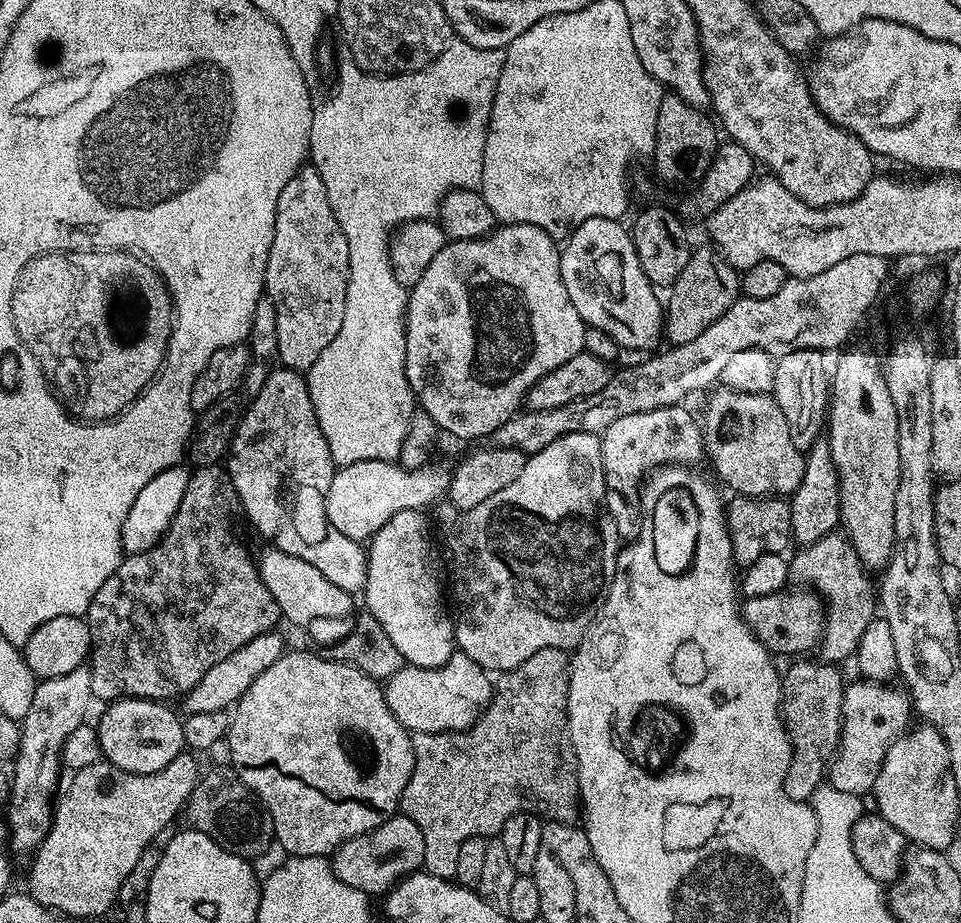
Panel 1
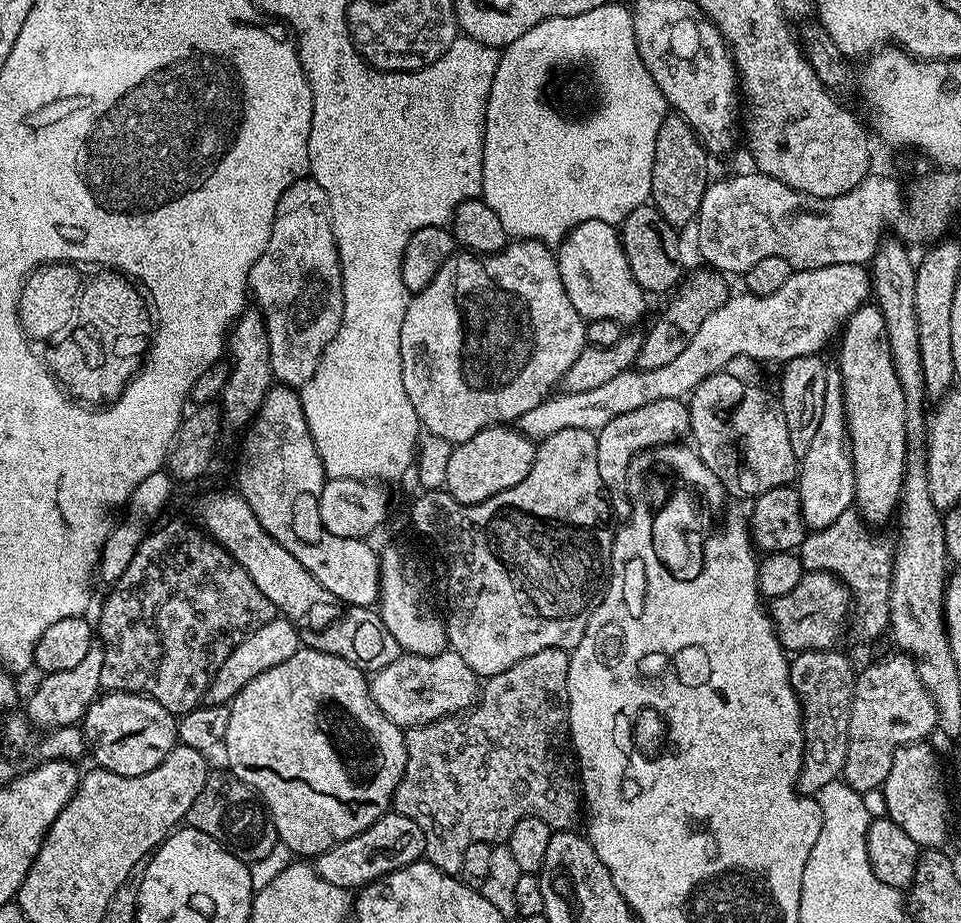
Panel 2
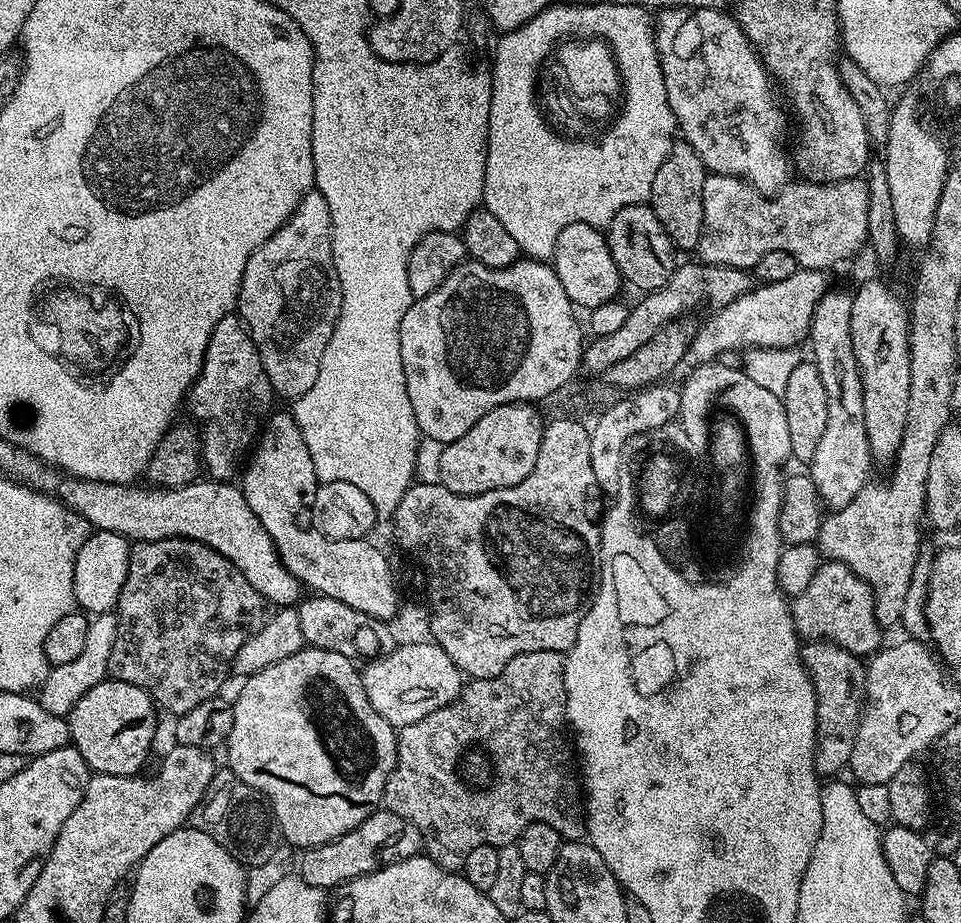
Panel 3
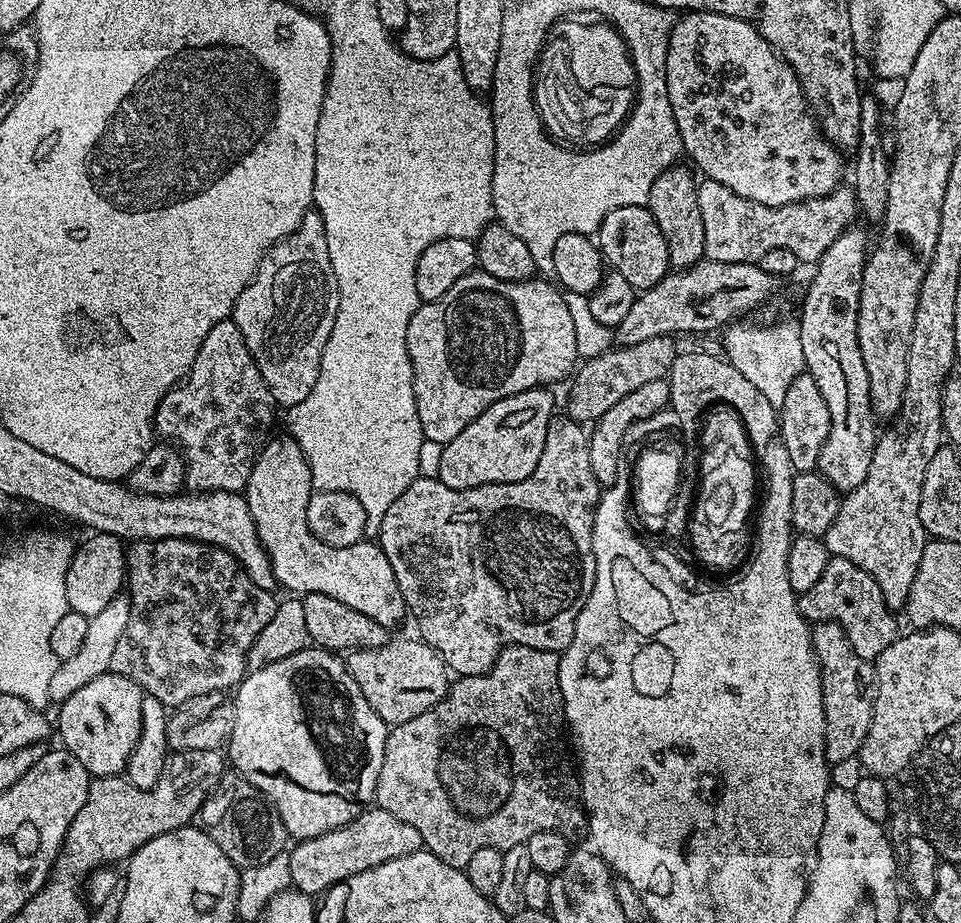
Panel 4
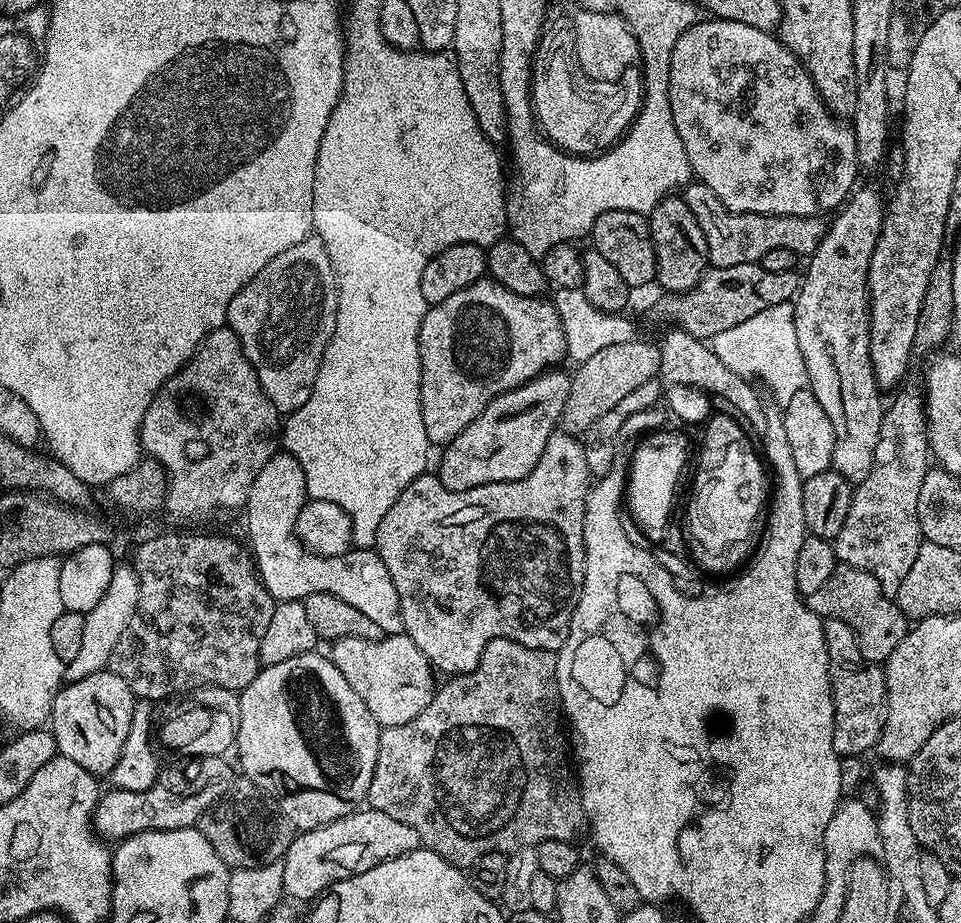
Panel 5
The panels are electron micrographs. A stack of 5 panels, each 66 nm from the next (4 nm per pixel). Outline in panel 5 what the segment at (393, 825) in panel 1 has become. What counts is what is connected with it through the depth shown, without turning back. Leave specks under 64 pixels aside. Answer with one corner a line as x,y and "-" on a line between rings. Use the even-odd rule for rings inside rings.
357,810
326,826
305,828
293,835
292,845
284,855
283,895
293,901
315,901
339,880
362,874
390,858
398,858
419,847
418,830
406,826
406,822
398,822
398,818
390,818
390,814
371,810

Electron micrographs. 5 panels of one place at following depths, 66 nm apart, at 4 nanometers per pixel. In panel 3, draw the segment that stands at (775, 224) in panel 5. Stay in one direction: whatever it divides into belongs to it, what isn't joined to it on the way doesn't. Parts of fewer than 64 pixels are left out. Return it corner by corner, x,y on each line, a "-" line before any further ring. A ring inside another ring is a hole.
705,175
704,225
698,245
699,259
705,264
752,270
755,269
758,258
763,258
770,250
786,250
786,254
794,254
800,268
829,270
835,264
850,259
860,247
865,247
868,238
867,179
803,183
789,182
776,195
767,197
753,184
738,176

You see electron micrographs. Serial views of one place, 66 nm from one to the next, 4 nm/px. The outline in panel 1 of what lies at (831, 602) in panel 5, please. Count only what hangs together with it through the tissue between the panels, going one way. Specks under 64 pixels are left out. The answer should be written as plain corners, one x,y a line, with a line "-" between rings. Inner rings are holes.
792,586
774,594
747,597
742,604
742,615
752,633
766,645
769,652
777,657
796,658
811,653
808,651
819,645
824,633
826,605
811,588

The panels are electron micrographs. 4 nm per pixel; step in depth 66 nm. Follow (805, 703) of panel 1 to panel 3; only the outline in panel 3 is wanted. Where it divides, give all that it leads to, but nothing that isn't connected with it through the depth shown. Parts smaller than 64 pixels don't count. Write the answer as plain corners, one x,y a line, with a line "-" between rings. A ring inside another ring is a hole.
810,640
800,649
800,657
814,690
816,699
816,753
814,762
816,771
821,777
832,778
840,771
843,773
850,762
850,750
854,750
854,738
858,734
860,713
864,711
864,673
866,664
853,652
847,652
842,646
831,640

